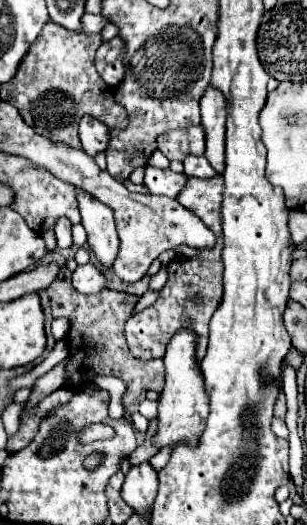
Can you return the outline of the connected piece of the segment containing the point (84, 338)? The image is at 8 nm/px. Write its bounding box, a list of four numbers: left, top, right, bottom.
[47,269,165,407]

